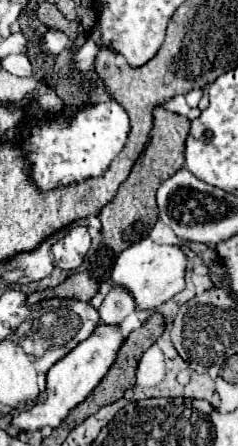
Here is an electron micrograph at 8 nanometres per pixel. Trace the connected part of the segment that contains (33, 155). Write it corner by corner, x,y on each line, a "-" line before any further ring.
97,103
83,107
71,117
55,115
55,119
39,119
31,127
21,123
19,145
25,149
27,163
35,185
43,191
59,185
77,183
99,177
123,149
129,135
129,115
119,103

